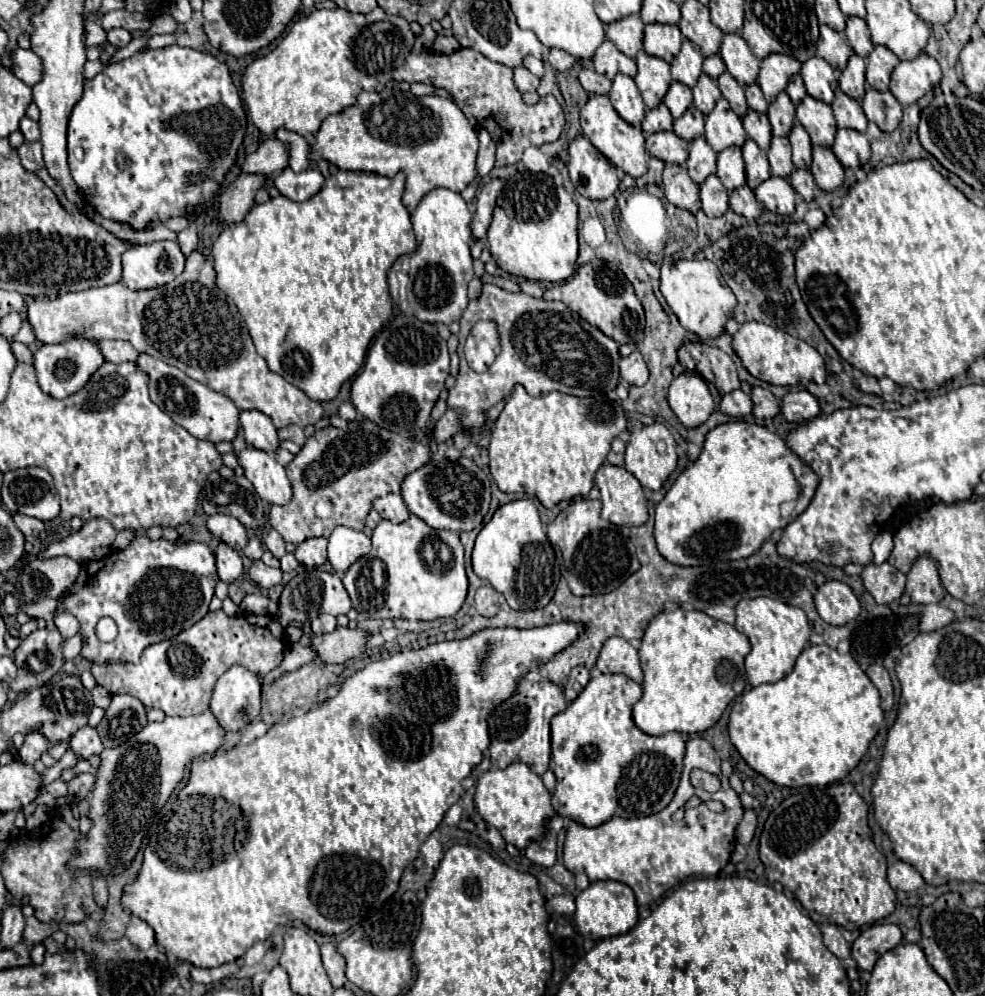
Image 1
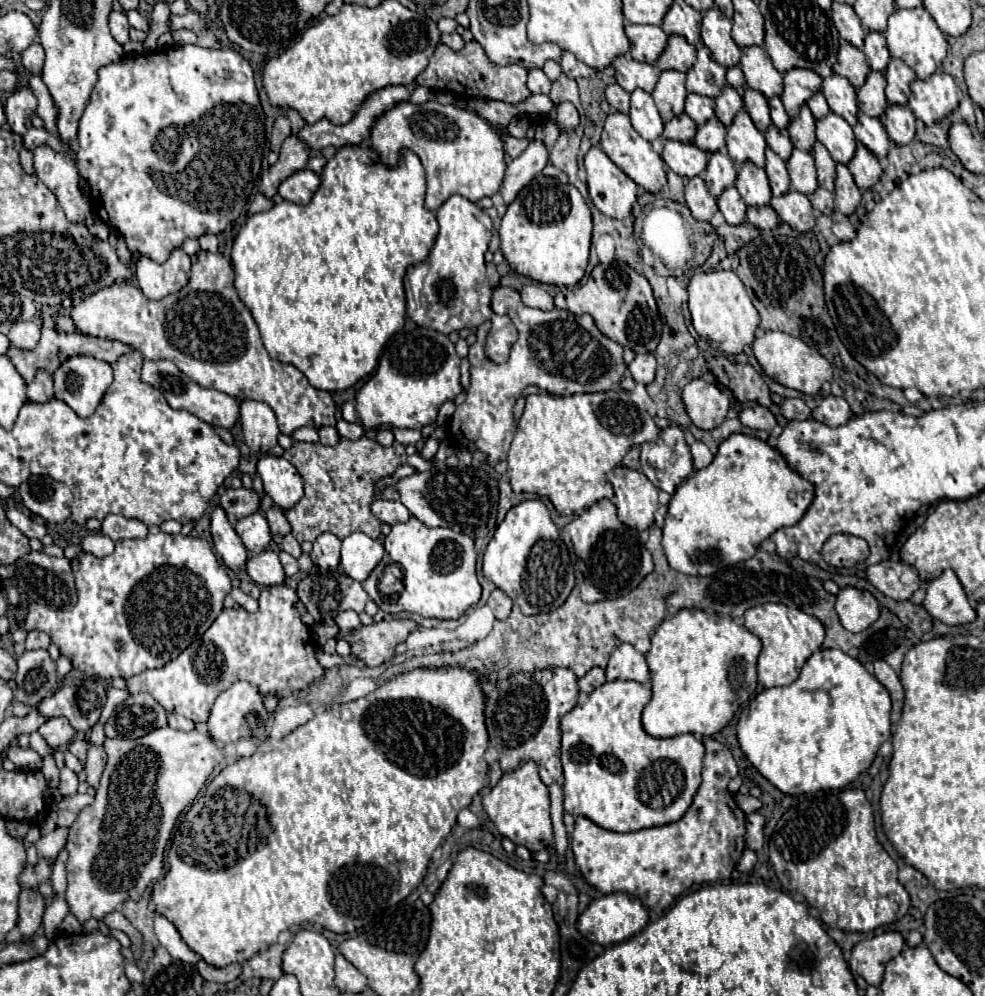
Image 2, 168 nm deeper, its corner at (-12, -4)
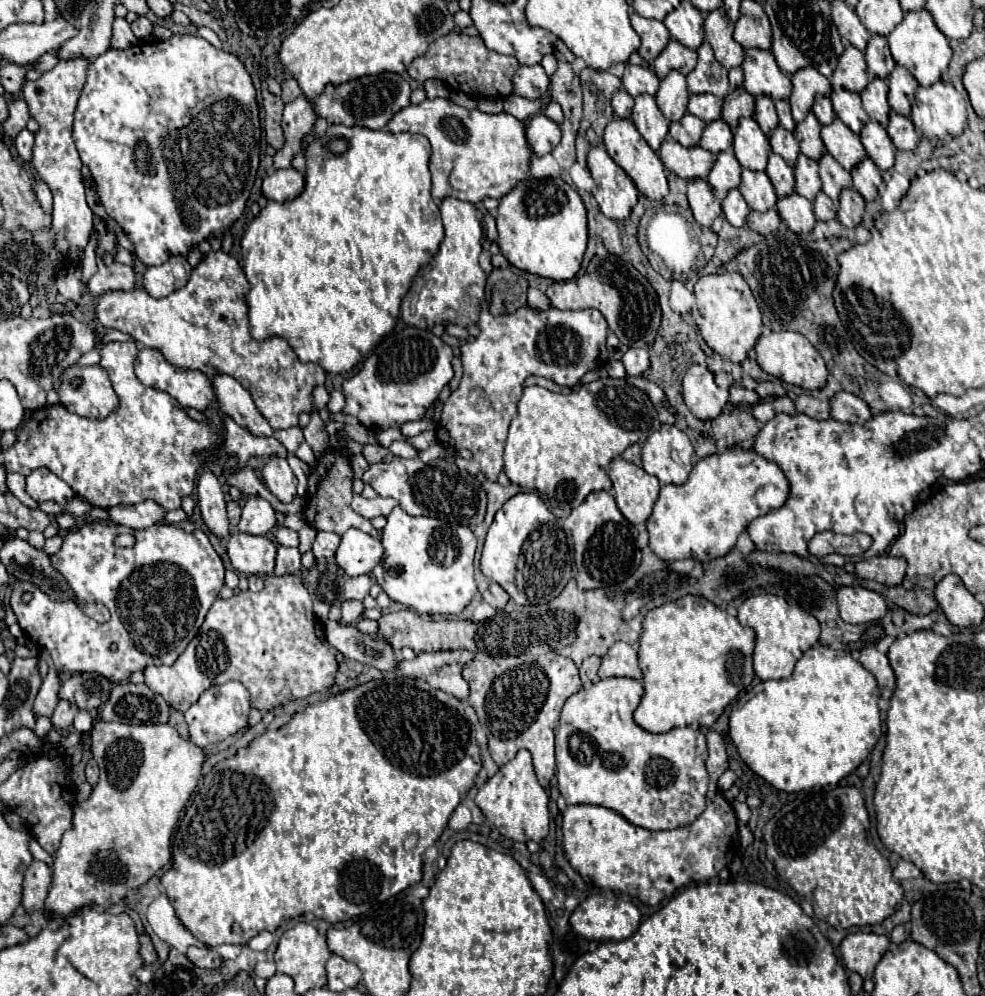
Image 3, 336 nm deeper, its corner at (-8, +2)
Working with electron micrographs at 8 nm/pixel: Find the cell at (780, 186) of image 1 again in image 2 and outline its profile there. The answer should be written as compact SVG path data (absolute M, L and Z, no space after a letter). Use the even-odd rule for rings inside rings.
M789 190L783 196L773 196L771 206L783 222L787 222L791 228L799 232L807 232L815 224L815 216L813 216L809 198L797 190Z

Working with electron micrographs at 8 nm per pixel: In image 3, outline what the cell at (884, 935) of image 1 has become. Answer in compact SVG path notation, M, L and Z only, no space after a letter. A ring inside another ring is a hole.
M855 932L847 934L841 942L841 958L845 966L857 972L863 980L873 978L873 970L879 958L885 954L889 938L873 932Z

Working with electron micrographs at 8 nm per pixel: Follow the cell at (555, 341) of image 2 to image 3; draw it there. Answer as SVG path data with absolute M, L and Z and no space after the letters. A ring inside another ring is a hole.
M529 306L519 308L515 314L505 316L493 316L487 310L481 312L479 318L479 336L461 346L461 362L463 362L463 378L457 390L451 392L451 396L443 402L441 418L437 422L437 440L447 442L455 450L467 448L473 454L473 460L479 462L481 472L487 476L487 480L495 482L497 476L503 470L503 448L507 440L507 430L511 420L517 414L517 404L521 400L523 382L529 376L543 376L549 378L561 386L575 386L585 372L595 370L603 366L609 358L605 338L607 338L607 320L603 314L595 308L587 310L533 310Z

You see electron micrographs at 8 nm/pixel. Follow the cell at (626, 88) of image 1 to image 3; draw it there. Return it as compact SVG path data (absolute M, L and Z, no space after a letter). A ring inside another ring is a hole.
M649 94L637 96L631 120L637 126L637 130L641 132L641 136L647 140L647 144L657 152L669 134L671 122L667 122L667 118L663 118L661 110L655 104L655 98Z

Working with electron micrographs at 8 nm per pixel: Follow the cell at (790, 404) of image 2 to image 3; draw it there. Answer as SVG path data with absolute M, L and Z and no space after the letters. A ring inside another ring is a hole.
M801 394L795 400L795 406L801 414L807 414L811 418L817 418L817 420L827 420L829 418L829 402L825 402L825 400Z

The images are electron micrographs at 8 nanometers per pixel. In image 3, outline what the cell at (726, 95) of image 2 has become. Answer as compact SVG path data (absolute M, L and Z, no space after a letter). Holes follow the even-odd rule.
M737 88L731 90L723 102L723 120L735 130L739 124L739 118L751 118L755 114L755 96L751 96L747 90Z

